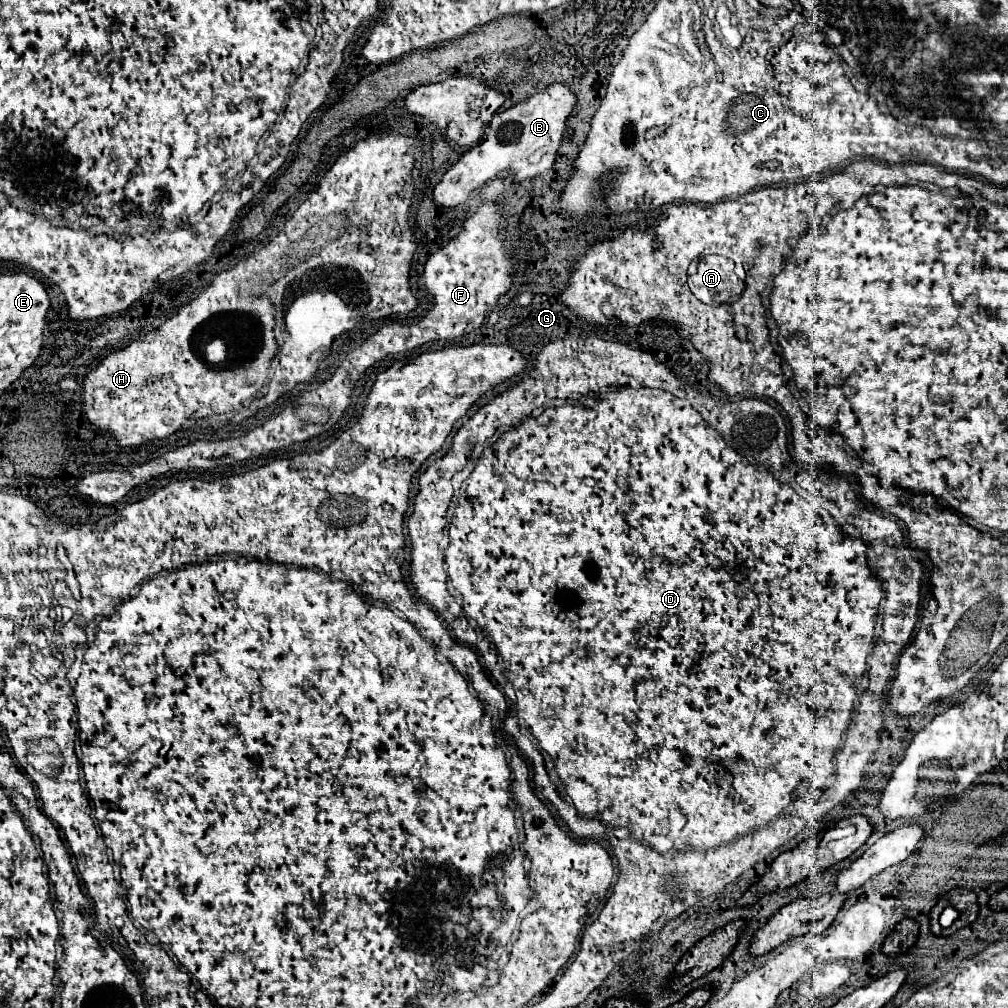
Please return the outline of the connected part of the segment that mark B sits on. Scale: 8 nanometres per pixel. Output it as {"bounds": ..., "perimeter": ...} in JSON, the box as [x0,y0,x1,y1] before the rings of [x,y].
{"bounds":[431,83,575,209],"perimeter":[[[553,83],[541,93],[495,113],[491,123],[485,129],[483,141],[471,147],[435,185],[431,199],[441,209],[455,209],[471,199],[471,193],[481,189],[487,181],[493,181],[503,171],[513,175],[513,183],[521,183],[523,179],[533,179],[543,175],[553,167],[555,153],[561,145],[561,137],[565,135],[565,119],[571,115],[575,105],[575,97],[569,87],[561,83]]]}

